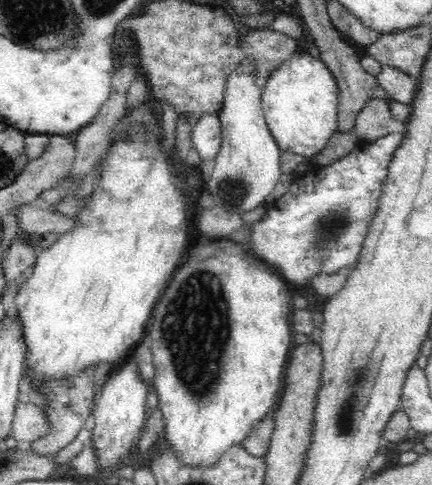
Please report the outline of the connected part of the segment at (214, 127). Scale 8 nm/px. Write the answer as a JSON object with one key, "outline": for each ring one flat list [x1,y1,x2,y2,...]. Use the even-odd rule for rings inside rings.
{"outline":[[214,112,214,116,204,114,202,118,198,118,198,122,194,122,194,125,192,125,191,139,197,155,202,161,215,160,222,140,218,112]]}

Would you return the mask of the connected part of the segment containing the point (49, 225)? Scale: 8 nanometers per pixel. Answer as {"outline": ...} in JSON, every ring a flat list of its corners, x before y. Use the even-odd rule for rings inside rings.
{"outline":[[24,204,16,208,16,221,20,233,34,233,37,236,56,232,58,235,74,230,74,219,35,204]]}

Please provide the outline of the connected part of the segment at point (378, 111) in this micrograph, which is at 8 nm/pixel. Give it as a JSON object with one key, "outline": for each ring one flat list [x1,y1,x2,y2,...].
{"outline":[[370,98,366,106,358,113,352,131,360,143,370,143,380,135,387,134,391,123,392,118,386,100]]}

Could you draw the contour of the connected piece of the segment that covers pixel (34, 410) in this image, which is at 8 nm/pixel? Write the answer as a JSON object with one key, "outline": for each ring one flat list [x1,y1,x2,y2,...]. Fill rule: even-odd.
{"outline":[[17,403,11,427,11,439,33,443,48,432,46,418,34,403]]}

